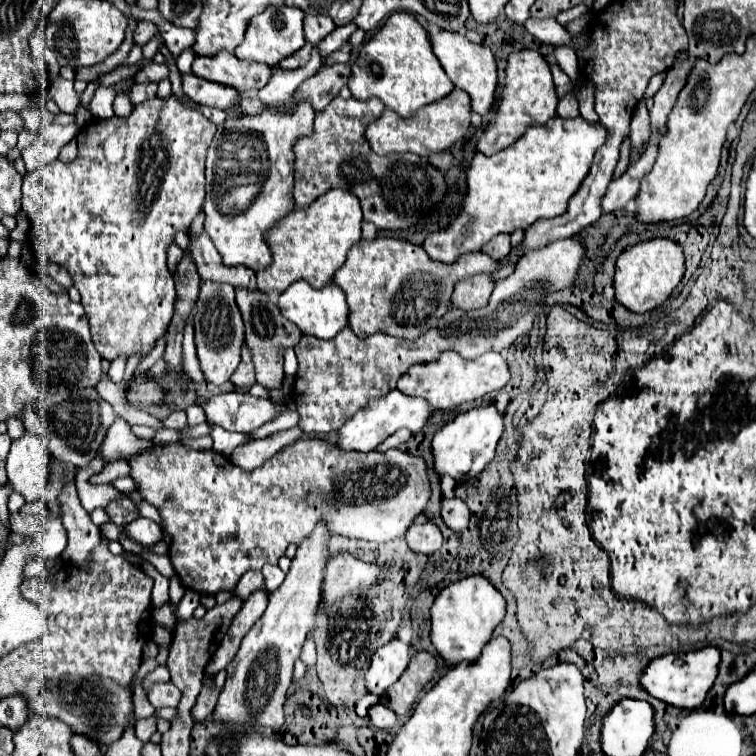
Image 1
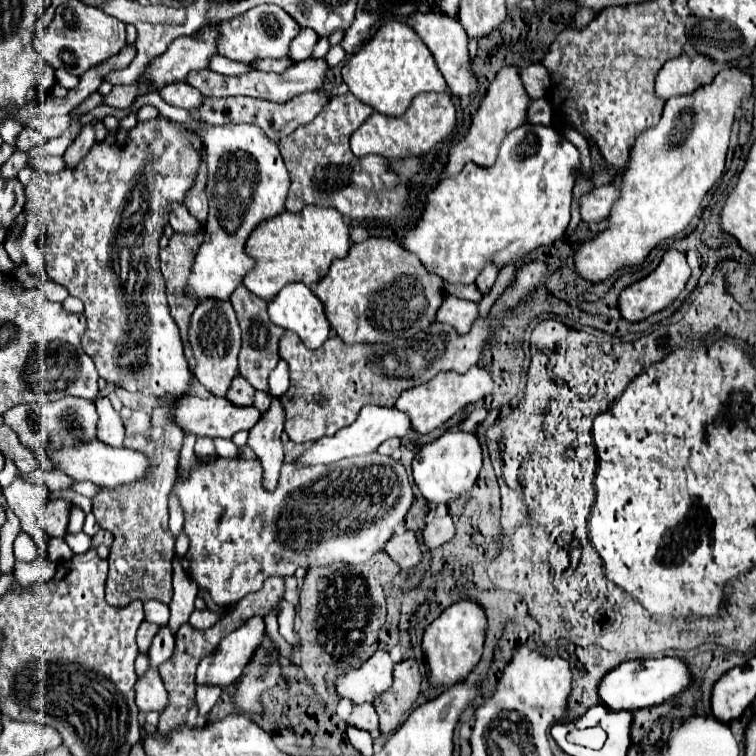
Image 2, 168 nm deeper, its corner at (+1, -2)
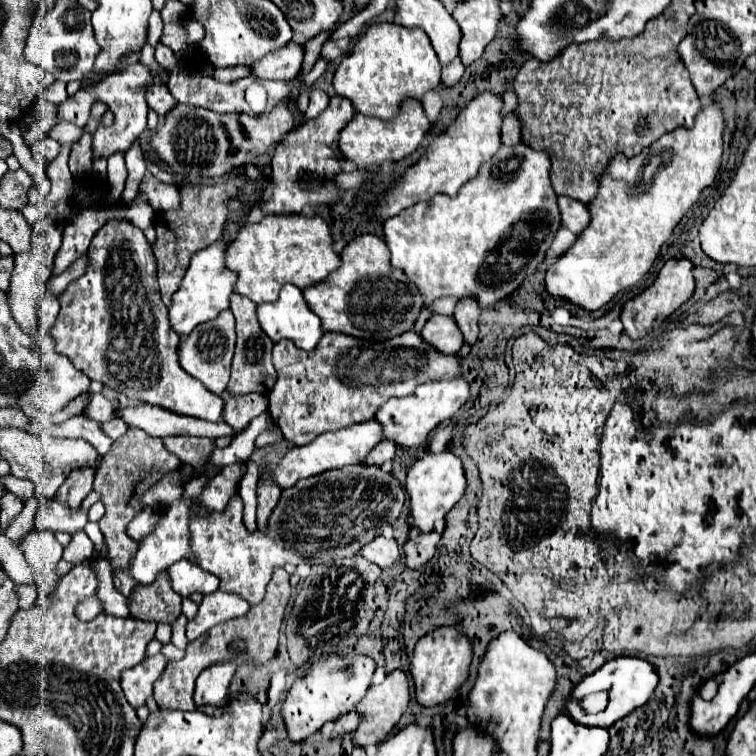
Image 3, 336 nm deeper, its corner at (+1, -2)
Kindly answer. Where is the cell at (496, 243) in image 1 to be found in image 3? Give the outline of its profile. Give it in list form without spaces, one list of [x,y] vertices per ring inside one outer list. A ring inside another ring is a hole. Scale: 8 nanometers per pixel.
[[[474,295],[462,297],[456,305],[456,311],[454,311],[454,319],[458,321],[458,327],[462,329],[464,341],[468,341],[470,345],[474,345],[476,337],[478,337],[478,317],[480,317],[480,313],[482,313],[482,307],[480,307],[480,303]]]

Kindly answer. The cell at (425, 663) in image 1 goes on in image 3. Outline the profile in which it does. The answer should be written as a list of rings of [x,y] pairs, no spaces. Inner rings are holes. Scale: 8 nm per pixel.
[[[396,669],[396,671],[388,673],[382,683],[370,687],[368,693],[364,695],[364,699],[356,705],[356,711],[362,715],[362,723],[356,729],[356,743],[362,747],[382,743],[390,735],[390,731],[396,727],[396,723],[400,721],[408,703],[410,703],[408,675],[402,669]]]

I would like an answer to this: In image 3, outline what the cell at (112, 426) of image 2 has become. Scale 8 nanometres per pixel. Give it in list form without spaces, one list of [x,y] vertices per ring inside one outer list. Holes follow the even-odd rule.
[[[74,415],[68,421],[60,423],[54,427],[54,435],[60,437],[74,437],[74,439],[84,439],[88,441],[100,455],[108,453],[114,439],[102,431],[102,423],[94,421],[86,415]]]

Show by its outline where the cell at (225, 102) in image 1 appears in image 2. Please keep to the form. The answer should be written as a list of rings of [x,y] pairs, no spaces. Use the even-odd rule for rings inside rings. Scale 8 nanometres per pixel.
[[[174,83],[174,85],[166,85],[164,89],[160,89],[160,97],[174,107],[182,107],[182,109],[194,109],[202,103],[202,95],[198,93],[198,89],[186,85],[186,83]]]

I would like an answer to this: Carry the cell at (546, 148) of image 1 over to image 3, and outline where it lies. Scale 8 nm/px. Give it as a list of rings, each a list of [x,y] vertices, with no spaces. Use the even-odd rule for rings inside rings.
[[[526,141],[514,147],[500,147],[500,151],[482,165],[478,177],[460,187],[458,195],[448,197],[446,193],[434,195],[430,201],[420,201],[396,217],[384,223],[384,241],[392,253],[392,265],[404,269],[426,295],[424,305],[430,305],[438,297],[474,295],[482,301],[482,307],[492,305],[516,291],[524,277],[534,271],[546,257],[546,249],[560,227],[558,195],[550,181],[552,155],[548,149],[532,149]]]

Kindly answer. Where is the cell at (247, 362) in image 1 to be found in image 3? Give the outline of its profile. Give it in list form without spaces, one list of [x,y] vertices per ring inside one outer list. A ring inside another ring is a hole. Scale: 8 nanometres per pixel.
[[[224,393],[224,421],[230,421],[238,431],[242,431],[254,417],[258,417],[268,407],[266,395],[260,393],[246,393],[246,395],[232,395]]]

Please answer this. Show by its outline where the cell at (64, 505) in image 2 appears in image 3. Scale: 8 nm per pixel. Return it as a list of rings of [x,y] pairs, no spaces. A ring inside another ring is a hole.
[[[76,469],[70,479],[66,479],[66,483],[58,489],[56,493],[56,501],[62,503],[62,505],[68,505],[70,509],[78,509],[82,499],[92,491],[92,481],[94,477],[90,479],[88,473],[82,473],[82,471],[92,471],[94,475],[94,469]]]

